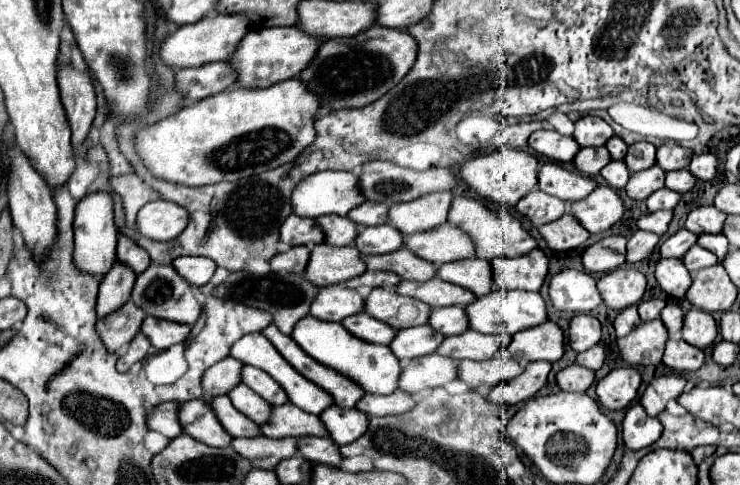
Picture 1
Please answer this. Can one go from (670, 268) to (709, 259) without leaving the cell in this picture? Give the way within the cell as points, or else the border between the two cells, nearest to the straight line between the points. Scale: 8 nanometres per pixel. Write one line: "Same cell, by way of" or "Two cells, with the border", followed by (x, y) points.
Two cells, with the border (682, 258), (682, 261), (684, 262), (686, 269), (688, 269), (688, 271), (692, 275)

